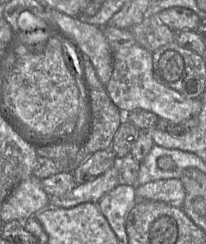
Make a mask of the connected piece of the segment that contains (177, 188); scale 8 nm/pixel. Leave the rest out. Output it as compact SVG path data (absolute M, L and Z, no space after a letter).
M162 179L135 187L137 200L159 201L182 208L185 190L179 179Z

